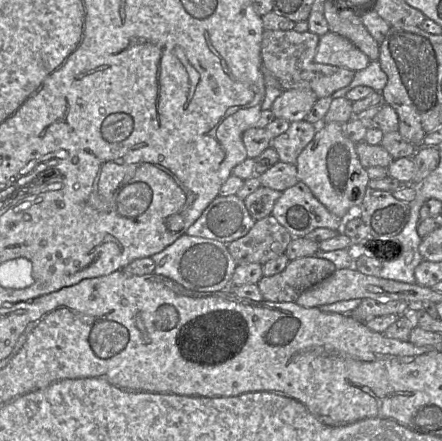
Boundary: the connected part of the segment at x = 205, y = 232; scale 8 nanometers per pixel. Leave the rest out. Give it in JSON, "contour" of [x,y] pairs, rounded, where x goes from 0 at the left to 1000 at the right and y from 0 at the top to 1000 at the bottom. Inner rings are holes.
{"contour":[[[493,442],[425,517],[421,531],[514,556],[554,535],[575,508],[577,499],[536,442]]]}

